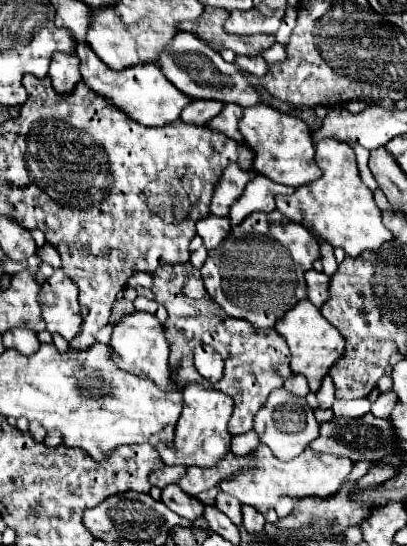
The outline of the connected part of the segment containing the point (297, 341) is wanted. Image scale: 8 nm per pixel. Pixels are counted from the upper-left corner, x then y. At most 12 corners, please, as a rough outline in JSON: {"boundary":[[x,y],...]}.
{"boundary":[[299,301],[275,325],[293,373],[311,393],[345,351],[345,337]]}

